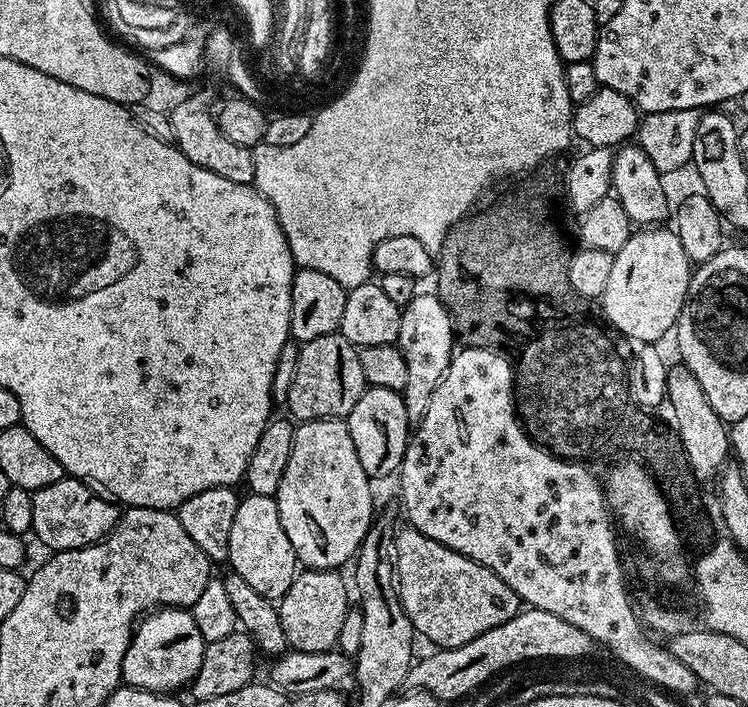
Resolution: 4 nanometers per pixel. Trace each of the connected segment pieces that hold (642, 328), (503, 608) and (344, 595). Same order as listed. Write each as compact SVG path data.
M644 226L633 231L626 246L614 253L614 266L602 297L603 315L613 329L616 327L622 335L629 336L632 342L660 342L667 332L669 335L675 329L678 314L686 302L688 283L692 281L694 268L686 258L686 250L682 250L682 242L678 242L671 227L664 227L668 226Z
M404 526L394 536L394 579L412 629L437 649L466 646L478 634L510 622L522 610L520 595L494 570L434 542L434 538L426 538L411 526Z
M309 568L307 570L301 571L294 578L294 582L290 586L290 590L281 598L278 602L278 607L280 609L280 617L282 618L282 630L286 630L286 638L288 639L289 649L298 652L330 652L337 647L339 642L338 634L342 631L342 622L346 619L346 614L350 611L350 604L348 604L348 592L350 596L350 588L344 585L344 580L340 577L341 573L336 570L329 570L326 568Z

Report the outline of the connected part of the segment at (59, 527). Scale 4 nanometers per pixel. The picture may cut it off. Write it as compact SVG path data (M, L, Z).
M65 478L33 492L32 501L34 522L31 535L37 536L46 547L52 548L48 550L56 552L69 552L71 548L96 544L116 527L121 514L121 509L107 495L75 478Z

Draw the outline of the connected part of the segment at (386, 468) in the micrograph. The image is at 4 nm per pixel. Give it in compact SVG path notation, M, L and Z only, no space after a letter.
M365 387L362 398L358 398L354 410L350 410L346 417L346 423L350 439L354 441L358 462L362 462L362 470L366 470L369 478L399 473L410 439L406 402L399 391Z

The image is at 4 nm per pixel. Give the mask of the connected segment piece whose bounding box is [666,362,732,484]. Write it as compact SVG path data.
M682 362L673 363L667 372L666 402L674 416L674 430L686 450L688 466L697 483L715 481L731 455L731 435L725 421L718 418L702 393L698 378Z

